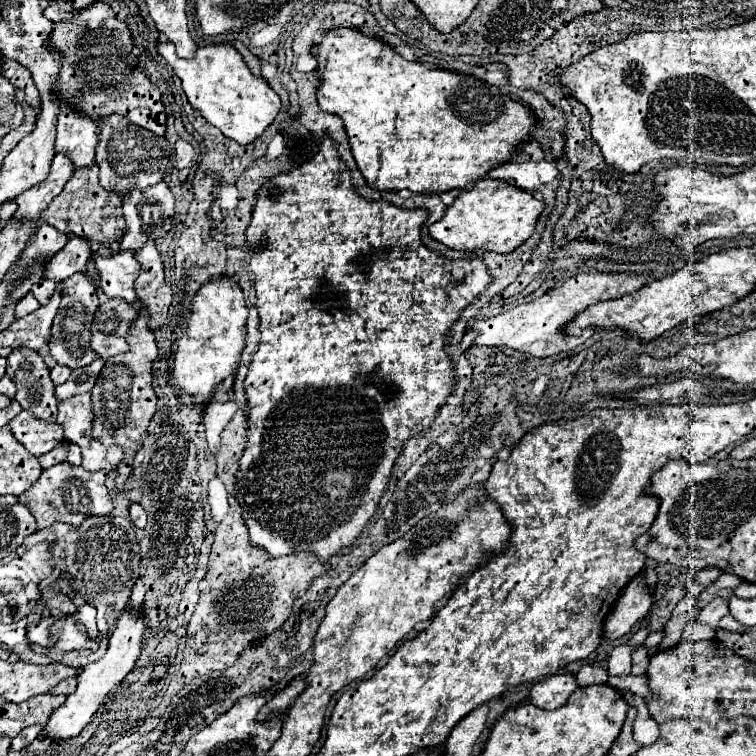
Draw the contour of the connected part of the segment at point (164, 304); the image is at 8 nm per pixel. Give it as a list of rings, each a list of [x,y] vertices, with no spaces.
[[[148,239],[146,245],[134,253],[134,257],[142,267],[136,279],[136,295],[150,313],[150,327],[156,329],[168,315],[168,307],[172,303],[172,289],[164,281],[162,259],[152,239]]]

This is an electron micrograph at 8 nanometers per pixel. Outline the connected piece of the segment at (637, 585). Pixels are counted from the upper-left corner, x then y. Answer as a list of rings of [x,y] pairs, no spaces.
[[[642,575],[634,577],[620,595],[614,611],[606,619],[604,637],[612,641],[626,637],[632,631],[632,627],[646,617],[652,603],[654,603],[654,593],[648,591]]]

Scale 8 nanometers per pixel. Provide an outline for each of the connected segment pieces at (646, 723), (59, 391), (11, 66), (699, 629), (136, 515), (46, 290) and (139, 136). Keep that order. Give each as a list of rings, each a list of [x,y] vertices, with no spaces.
[[[632,695],[630,703],[638,709],[638,717],[634,721],[634,741],[640,743],[640,745],[652,745],[658,739],[658,733],[660,733],[658,723],[648,715],[648,711],[646,711],[648,707],[646,707],[642,697]]]
[[[98,357],[98,359],[94,359],[92,365],[88,365],[88,367],[84,367],[84,369],[74,369],[74,371],[70,373],[68,381],[66,381],[64,385],[56,387],[56,399],[58,399],[58,401],[64,401],[64,399],[68,399],[68,397],[72,397],[72,395],[90,391],[90,389],[94,387],[94,383],[96,383],[98,373],[102,371],[102,367],[104,367],[104,361]]]
[[[6,59],[4,65],[2,65],[2,73],[4,77],[16,85],[16,87],[22,87],[26,91],[26,101],[32,105],[32,109],[36,109],[38,113],[38,107],[40,107],[40,93],[36,93],[36,85],[32,81],[32,77],[28,77],[28,69],[24,69],[18,61],[12,61],[12,59]]]
[[[692,622],[688,623],[684,627],[684,633],[682,633],[682,640],[712,640],[715,638],[716,631],[706,623]]]
[[[130,503],[128,511],[130,511],[130,519],[134,521],[134,525],[140,527],[140,529],[144,529],[146,527],[146,511],[138,503]]]
[[[42,279],[42,281],[38,281],[38,283],[32,287],[32,295],[40,301],[40,305],[46,305],[46,303],[50,301],[54,289],[56,289],[56,283],[54,283],[54,281]]]
[[[108,115],[98,121],[100,141],[96,145],[96,163],[100,167],[100,185],[126,193],[132,185],[146,189],[168,177],[174,169],[174,153],[164,137],[132,125],[124,115]]]

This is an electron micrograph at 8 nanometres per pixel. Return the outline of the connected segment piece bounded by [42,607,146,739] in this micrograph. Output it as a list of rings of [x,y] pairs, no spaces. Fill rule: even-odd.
[[[130,607],[124,609],[124,613],[120,615],[120,619],[116,623],[116,629],[110,635],[106,655],[102,659],[82,667],[82,673],[78,675],[76,691],[70,693],[66,697],[64,705],[60,705],[52,713],[42,737],[70,739],[70,737],[76,737],[90,723],[92,715],[98,711],[98,707],[102,705],[104,697],[112,691],[112,687],[118,685],[134,669],[134,665],[136,665],[136,661],[140,657],[140,651],[142,651],[142,639],[144,639],[144,631],[146,631],[146,621],[144,619],[146,619],[144,611],[132,611]]]

